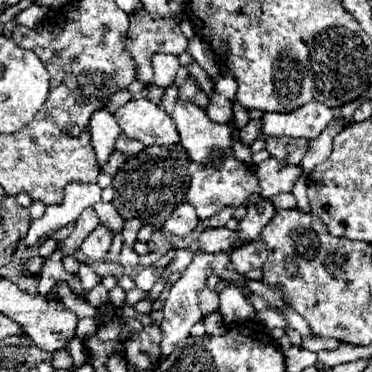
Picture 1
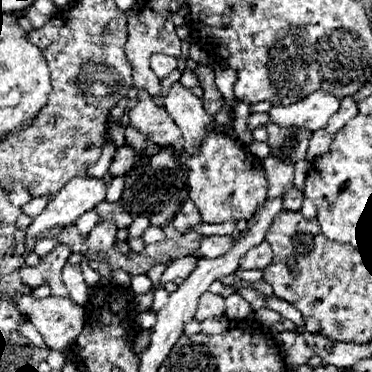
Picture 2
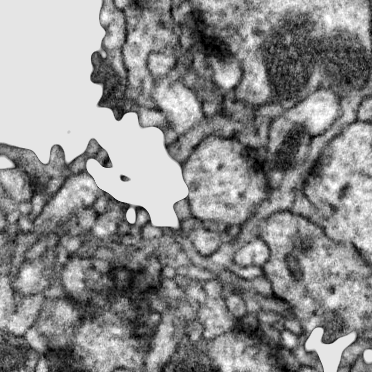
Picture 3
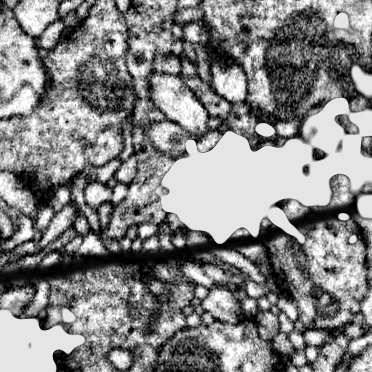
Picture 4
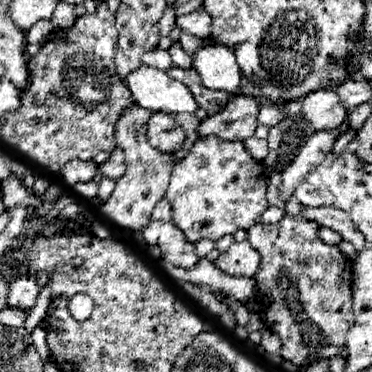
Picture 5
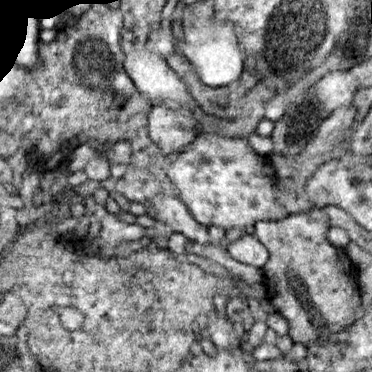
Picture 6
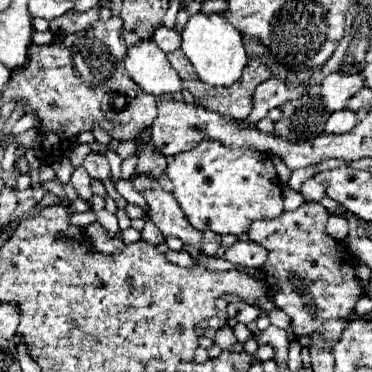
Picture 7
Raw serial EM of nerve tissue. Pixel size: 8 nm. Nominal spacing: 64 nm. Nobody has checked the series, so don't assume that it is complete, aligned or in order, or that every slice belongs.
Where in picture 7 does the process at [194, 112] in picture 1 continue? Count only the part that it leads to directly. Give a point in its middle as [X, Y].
[149, 68]

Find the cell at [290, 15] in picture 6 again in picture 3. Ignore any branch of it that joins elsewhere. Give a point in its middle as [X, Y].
[295, 29]

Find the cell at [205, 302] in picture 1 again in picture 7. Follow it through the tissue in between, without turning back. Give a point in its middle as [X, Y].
[227, 341]

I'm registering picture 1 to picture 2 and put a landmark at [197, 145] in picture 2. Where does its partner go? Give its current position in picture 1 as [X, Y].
[196, 149]

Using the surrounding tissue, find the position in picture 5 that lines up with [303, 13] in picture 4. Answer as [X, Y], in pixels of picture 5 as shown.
[294, 16]

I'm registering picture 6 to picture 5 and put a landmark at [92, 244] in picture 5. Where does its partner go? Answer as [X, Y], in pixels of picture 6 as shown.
[81, 262]

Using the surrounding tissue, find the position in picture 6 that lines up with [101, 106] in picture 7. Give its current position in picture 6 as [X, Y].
[99, 105]

